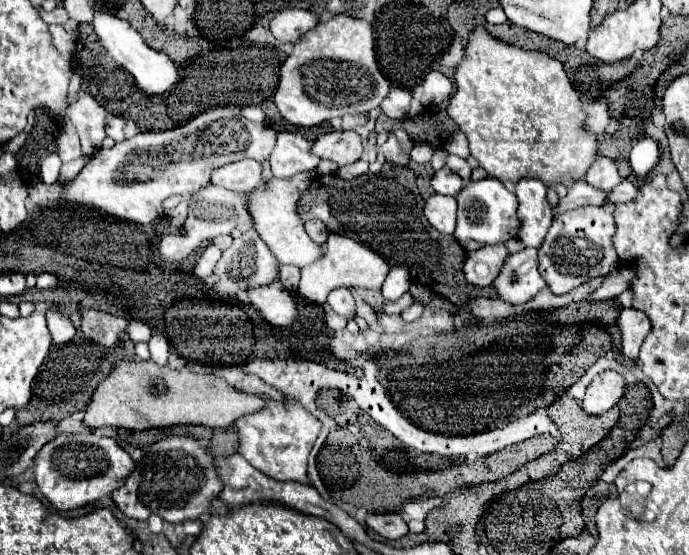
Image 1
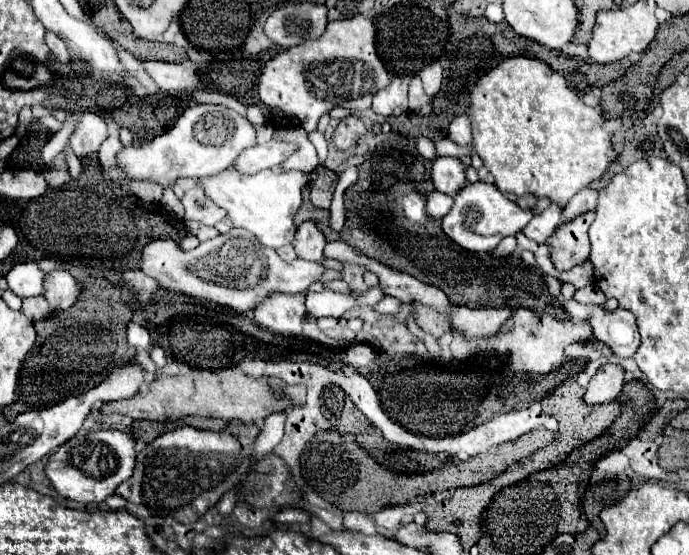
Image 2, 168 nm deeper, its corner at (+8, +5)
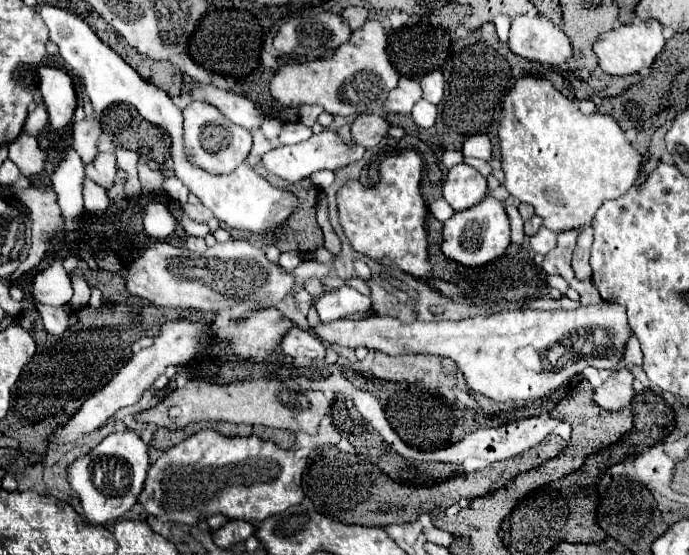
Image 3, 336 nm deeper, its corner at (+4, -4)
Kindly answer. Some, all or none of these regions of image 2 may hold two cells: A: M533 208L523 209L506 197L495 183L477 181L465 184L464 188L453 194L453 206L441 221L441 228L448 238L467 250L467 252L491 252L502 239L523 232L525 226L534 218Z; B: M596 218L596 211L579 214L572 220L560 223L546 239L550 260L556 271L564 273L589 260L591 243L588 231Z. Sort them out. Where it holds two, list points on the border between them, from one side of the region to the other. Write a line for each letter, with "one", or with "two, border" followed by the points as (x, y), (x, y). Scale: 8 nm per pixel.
A: one
B: one

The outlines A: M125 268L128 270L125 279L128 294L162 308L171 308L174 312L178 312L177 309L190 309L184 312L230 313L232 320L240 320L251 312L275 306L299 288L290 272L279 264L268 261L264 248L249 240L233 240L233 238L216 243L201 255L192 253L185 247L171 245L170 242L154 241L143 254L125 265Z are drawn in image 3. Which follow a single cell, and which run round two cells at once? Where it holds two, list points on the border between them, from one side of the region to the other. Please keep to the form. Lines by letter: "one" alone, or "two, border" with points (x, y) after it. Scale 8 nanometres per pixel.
A: one

